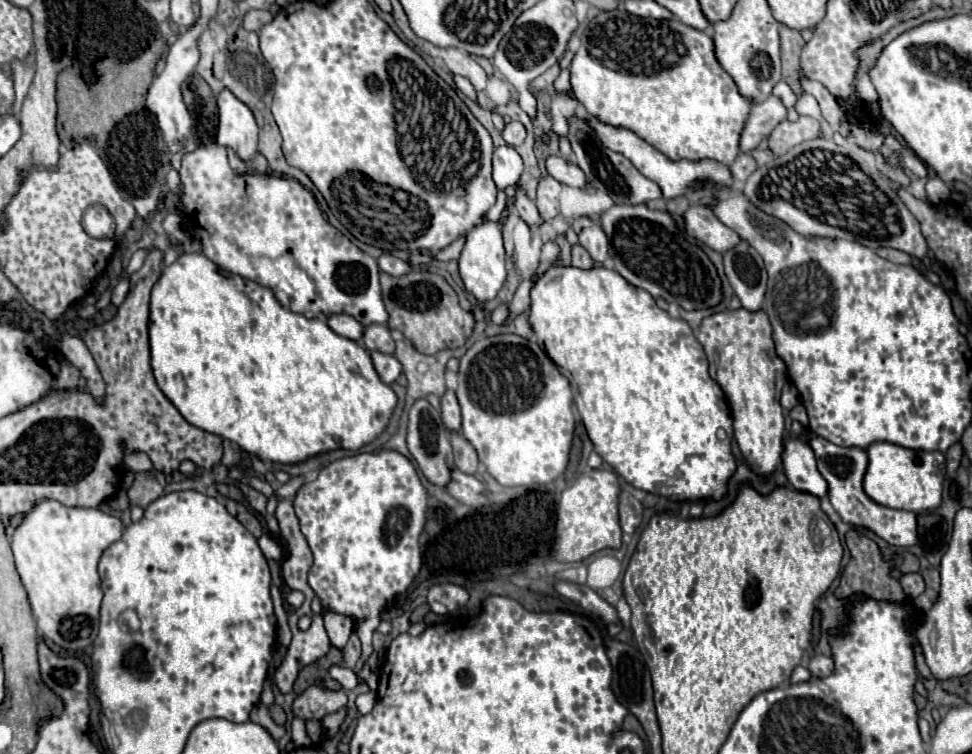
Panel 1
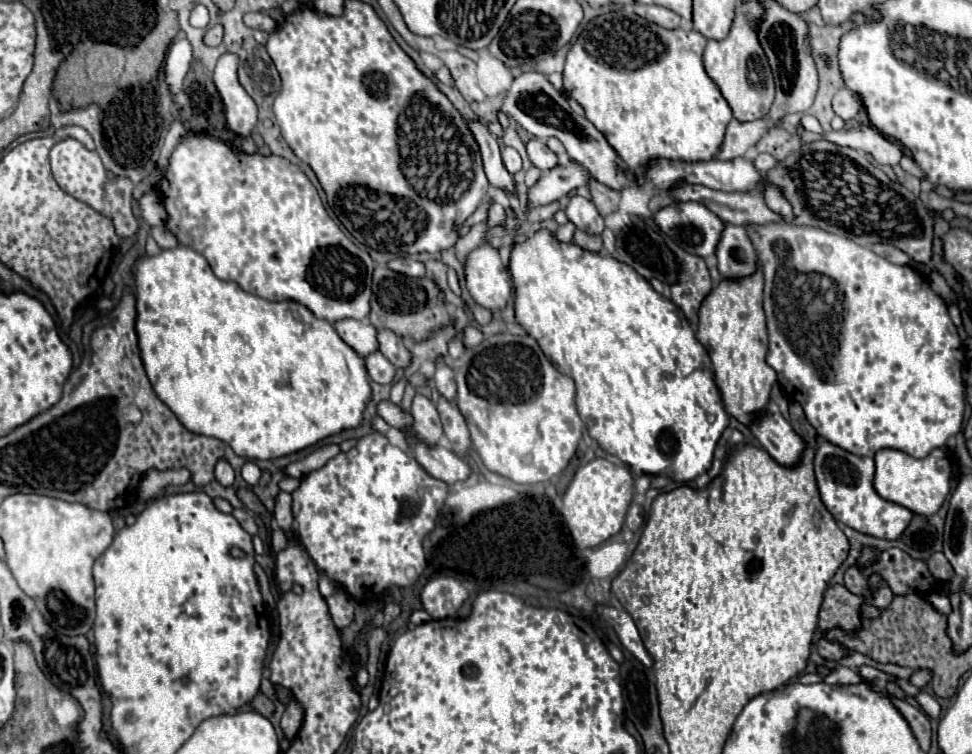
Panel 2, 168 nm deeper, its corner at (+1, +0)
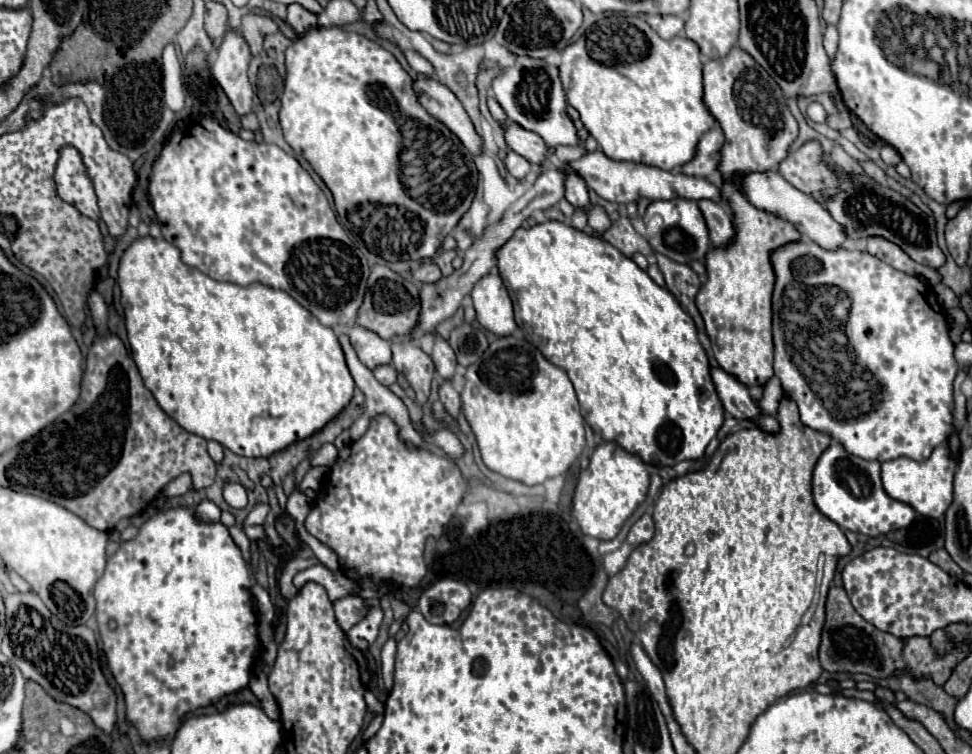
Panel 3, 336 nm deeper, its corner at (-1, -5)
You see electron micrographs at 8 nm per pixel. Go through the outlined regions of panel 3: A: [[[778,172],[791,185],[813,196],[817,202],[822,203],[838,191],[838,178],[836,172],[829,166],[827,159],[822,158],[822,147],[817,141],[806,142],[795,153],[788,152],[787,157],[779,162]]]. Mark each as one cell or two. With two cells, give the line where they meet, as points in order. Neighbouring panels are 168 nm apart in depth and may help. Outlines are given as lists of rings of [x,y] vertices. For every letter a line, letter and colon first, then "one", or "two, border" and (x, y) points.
A: one

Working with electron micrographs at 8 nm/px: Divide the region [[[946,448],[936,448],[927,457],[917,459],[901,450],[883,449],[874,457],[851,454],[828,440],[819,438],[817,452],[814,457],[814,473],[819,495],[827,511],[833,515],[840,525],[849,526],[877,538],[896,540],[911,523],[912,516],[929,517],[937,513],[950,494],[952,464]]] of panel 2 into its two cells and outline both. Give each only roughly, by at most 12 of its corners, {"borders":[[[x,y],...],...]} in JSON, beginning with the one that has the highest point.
{"borders":[[[819,438],[820,498],[840,525],[896,540],[914,512],[879,496],[874,457]],[[946,448],[875,453],[875,491],[929,517],[950,494]]]}

